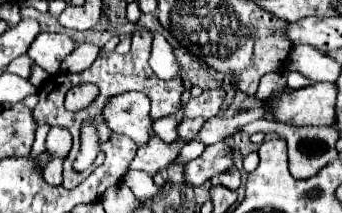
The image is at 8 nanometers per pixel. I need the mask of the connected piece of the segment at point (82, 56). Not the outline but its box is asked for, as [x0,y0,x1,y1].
[61,43,99,73]

